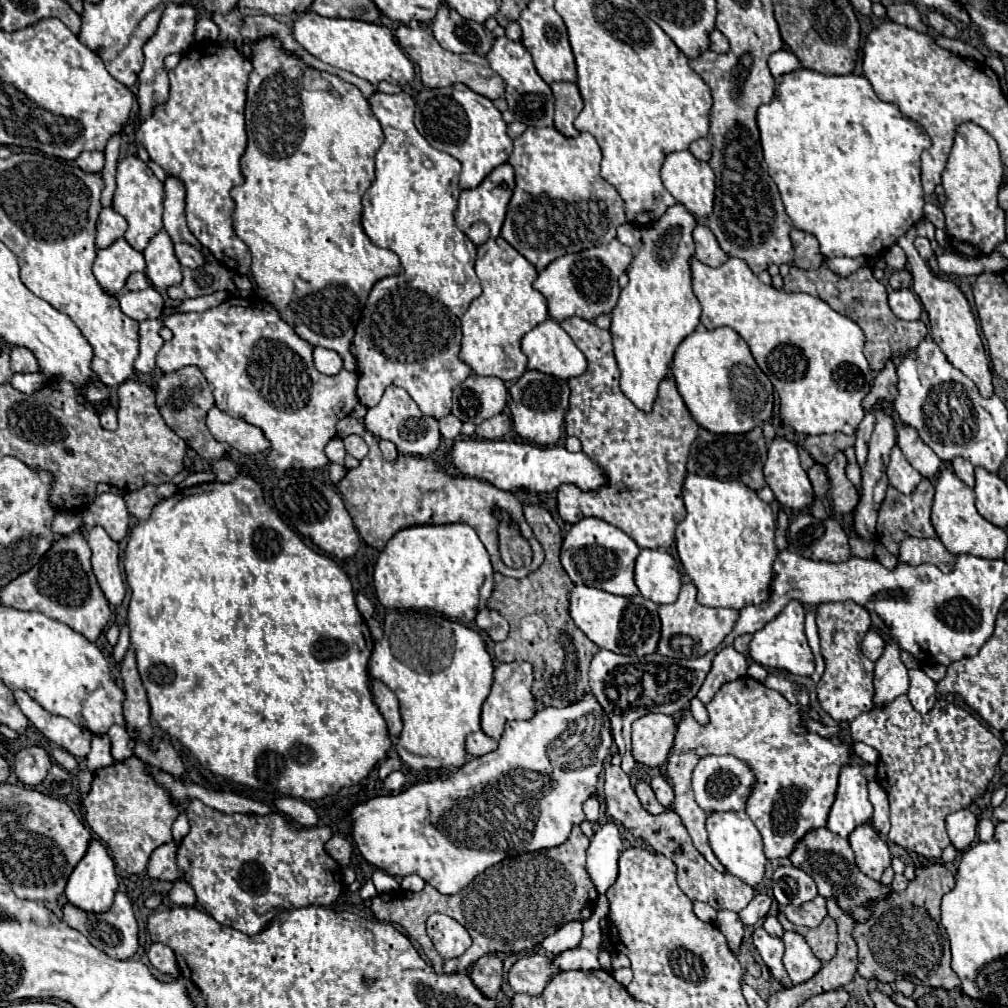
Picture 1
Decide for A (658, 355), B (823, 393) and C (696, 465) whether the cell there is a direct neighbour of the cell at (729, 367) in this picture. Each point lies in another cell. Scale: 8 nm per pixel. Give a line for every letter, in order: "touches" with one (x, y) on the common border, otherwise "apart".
A: touches (677, 347)
B: touches (747, 346)
C: touches (727, 433)

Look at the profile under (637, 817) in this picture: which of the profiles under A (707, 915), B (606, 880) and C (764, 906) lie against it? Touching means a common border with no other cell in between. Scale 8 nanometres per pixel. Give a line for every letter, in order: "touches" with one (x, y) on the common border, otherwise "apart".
A: touches (707, 904)
B: touches (615, 822)
C: touches (747, 903)

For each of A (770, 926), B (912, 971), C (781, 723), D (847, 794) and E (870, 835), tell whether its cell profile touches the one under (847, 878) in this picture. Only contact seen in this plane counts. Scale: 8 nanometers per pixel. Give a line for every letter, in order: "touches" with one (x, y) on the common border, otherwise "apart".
A: apart
B: touches (868, 908)
C: touches (803, 836)
D: touches (835, 833)
E: touches (857, 865)

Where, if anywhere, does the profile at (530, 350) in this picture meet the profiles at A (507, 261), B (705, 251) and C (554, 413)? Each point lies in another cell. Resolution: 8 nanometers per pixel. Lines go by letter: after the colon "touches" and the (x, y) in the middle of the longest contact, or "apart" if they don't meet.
A: touches (523, 337)
B: apart
C: touches (547, 374)

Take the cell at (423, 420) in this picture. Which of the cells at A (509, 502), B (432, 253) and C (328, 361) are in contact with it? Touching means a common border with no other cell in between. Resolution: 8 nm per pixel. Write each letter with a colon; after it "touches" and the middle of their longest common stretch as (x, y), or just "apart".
A: touches (369, 430)
B: touches (409, 396)
C: apart

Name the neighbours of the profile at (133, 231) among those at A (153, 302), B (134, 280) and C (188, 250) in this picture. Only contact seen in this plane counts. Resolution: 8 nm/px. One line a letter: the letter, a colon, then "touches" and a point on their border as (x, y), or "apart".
A: apart
B: apart
C: apart

